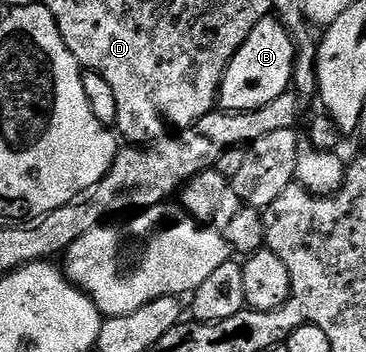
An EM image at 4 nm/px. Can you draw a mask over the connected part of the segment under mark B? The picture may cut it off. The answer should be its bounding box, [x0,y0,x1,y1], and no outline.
[218,17,295,111]

